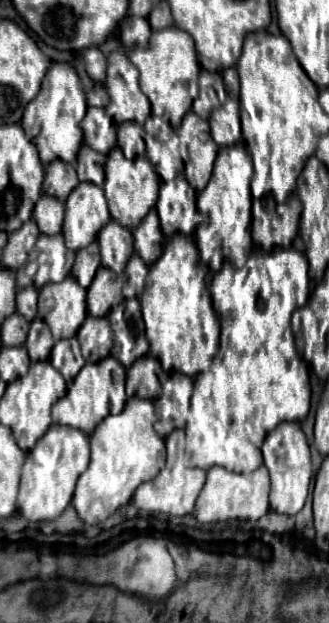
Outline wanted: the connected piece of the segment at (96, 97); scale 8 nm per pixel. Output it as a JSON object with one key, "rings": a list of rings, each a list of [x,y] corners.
{"rings":[[[96,83],[96,85],[86,93],[86,101],[88,101],[88,105],[92,105],[92,107],[106,107],[106,103],[108,103],[108,93],[106,93],[104,85]]]}

